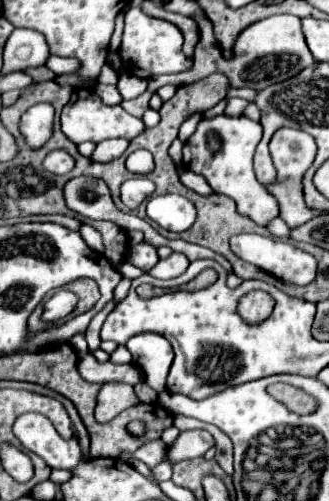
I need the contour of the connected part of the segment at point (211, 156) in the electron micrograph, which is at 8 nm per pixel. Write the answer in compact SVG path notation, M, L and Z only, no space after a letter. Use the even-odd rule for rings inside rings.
M217 115L211 119L203 119L197 125L197 131L183 145L183 165L187 169L203 175L215 193L223 193L223 195L231 197L237 203L237 211L241 215L245 215L251 221L255 221L257 225L265 227L271 219L275 219L279 215L279 203L267 191L267 187L263 187L257 181L255 171L253 171L253 155L255 155L257 143L261 141L261 135L263 135L261 123L251 121L245 115L241 115L241 117ZM207 131L217 131L221 135L221 141L223 141L221 151L207 149L207 143L205 143Z

